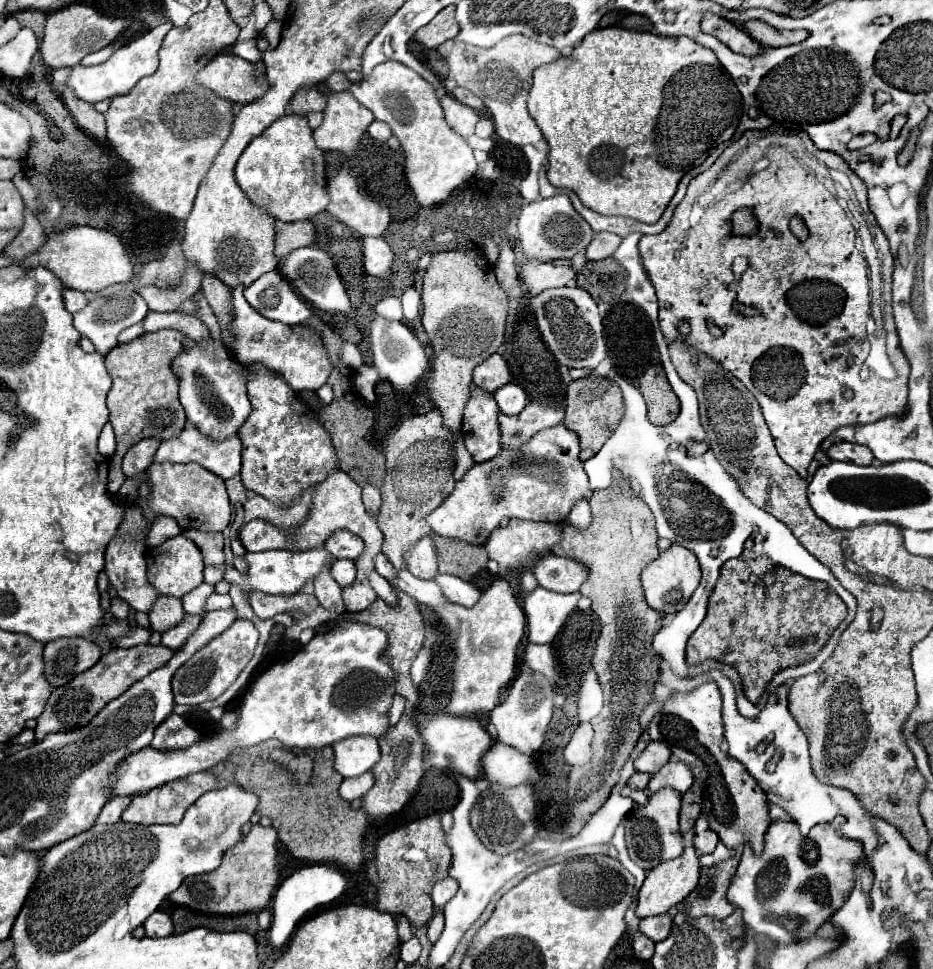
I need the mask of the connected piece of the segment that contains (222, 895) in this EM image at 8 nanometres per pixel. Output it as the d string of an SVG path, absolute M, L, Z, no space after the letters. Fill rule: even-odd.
M254 824L248 836L244 836L244 842L240 842L240 846L224 854L220 870L186 878L184 886L180 886L180 890L170 894L170 900L204 914L260 912L268 906L274 894L274 888L278 886L278 880L280 880L276 856L278 856L276 828L272 826L264 828L260 824Z

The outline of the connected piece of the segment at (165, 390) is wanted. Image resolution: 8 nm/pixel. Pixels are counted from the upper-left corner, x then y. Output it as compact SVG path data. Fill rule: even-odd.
M166 328L142 334L132 342L118 344L106 354L106 368L112 378L108 410L116 434L116 454L111 458L107 483L108 491L112 494L116 494L126 480L121 463L130 446L150 436L158 440L174 438L186 424L186 414L178 400L178 378L172 372L172 360L182 352L182 348L184 334L180 330Z

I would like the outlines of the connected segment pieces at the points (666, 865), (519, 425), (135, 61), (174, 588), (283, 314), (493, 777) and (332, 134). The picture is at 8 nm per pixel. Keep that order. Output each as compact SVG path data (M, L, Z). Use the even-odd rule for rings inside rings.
M684 848L682 856L668 860L668 862L660 862L656 868L648 872L642 884L642 890L638 894L636 914L644 918L644 916L658 916L658 914L668 912L672 906L680 904L696 888L698 874L700 874L700 864L698 864L698 854L694 848Z
M530 402L518 416L500 414L502 446L516 448L532 438L532 434L536 434L538 430L560 424L562 418L564 410L560 406L542 406L538 402Z
M164 22L160 26L156 26L154 30L146 32L144 36L136 38L134 42L118 48L114 52L114 56L100 64L100 66L74 66L66 78L66 82L60 86L68 86L74 90L74 94L84 100L84 102L90 102L90 104L96 104L100 100L106 100L106 98L114 98L114 96L122 96L122 94L128 94L138 80L142 80L144 76L150 76L156 72L158 68L158 50L162 46L162 40L164 36L168 34L168 30L172 28L172 22Z
M182 534L168 538L164 544L150 550L150 562L152 562L152 566L150 566L150 572L148 572L148 580L160 596L166 594L166 596L182 598L184 594L192 592L196 586L200 586L204 582L202 552L192 540L184 538Z
M276 270L252 282L244 290L244 296L248 304L268 320L278 320L282 324L294 326L312 316L312 308L298 298L292 286L284 282Z
M496 740L496 746L492 746L484 756L484 778L490 784L518 786L520 782L540 780L540 774L536 772L530 756L524 756Z
M348 90L330 92L326 102L324 122L314 130L314 140L320 150L334 150L352 156L374 116L368 108L360 106Z

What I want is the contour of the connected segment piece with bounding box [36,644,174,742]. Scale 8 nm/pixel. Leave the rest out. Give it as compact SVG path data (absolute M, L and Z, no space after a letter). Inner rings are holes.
M144 644L144 646L134 646L134 648L112 648L108 654L100 658L96 666L92 666L84 674L78 674L68 686L56 688L50 694L46 708L38 718L36 740L40 742L52 732L74 732L74 730L84 728L110 700L124 694L134 682L142 680L150 672L166 666L172 656L174 656L174 650L162 644L160 646Z

